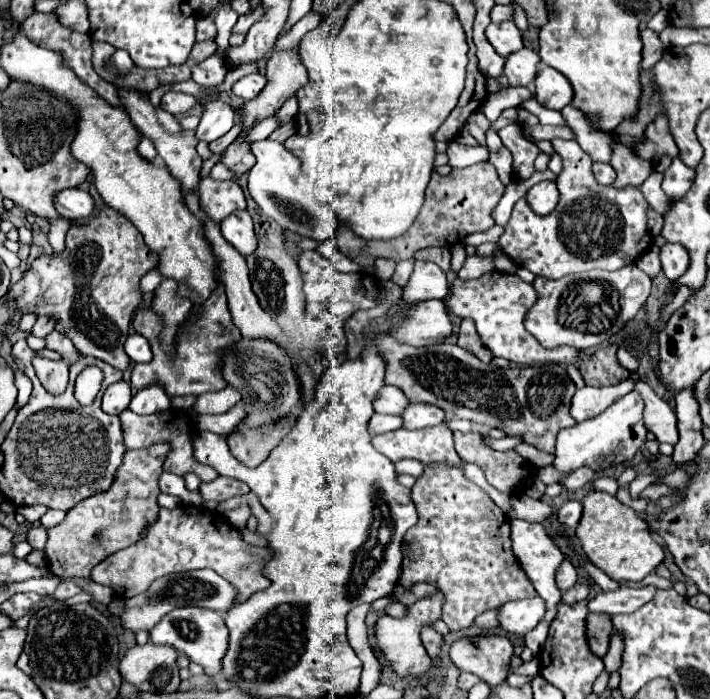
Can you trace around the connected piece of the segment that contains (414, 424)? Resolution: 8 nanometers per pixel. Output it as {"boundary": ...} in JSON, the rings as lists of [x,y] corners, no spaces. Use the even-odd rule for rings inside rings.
{"boundary":[[[409,403],[407,409],[403,411],[403,427],[405,429],[425,429],[443,423],[445,413],[427,403]]]}

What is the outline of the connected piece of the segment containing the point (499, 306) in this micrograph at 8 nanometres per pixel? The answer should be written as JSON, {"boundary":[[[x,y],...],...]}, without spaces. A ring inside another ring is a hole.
{"boundary":[[[489,271],[481,275],[479,279],[457,279],[449,291],[449,297],[445,299],[445,305],[451,309],[451,313],[459,315],[461,319],[473,319],[477,333],[481,335],[483,343],[493,351],[495,357],[503,357],[513,363],[521,365],[531,365],[531,363],[561,363],[561,365],[577,365],[579,363],[579,351],[571,347],[557,347],[557,349],[545,349],[539,345],[531,333],[525,331],[523,319],[525,313],[533,307],[537,301],[537,291],[533,285],[521,281],[517,275],[509,273],[499,273],[499,271]]]}

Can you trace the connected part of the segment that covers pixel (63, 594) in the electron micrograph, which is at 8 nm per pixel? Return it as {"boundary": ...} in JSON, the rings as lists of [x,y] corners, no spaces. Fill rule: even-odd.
{"boundary":[[[62,582],[51,596],[58,600],[65,600],[81,592],[73,582]]]}

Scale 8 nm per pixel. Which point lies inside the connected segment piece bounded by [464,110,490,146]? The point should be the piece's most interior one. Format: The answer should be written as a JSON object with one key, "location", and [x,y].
{"location":[477,124]}

